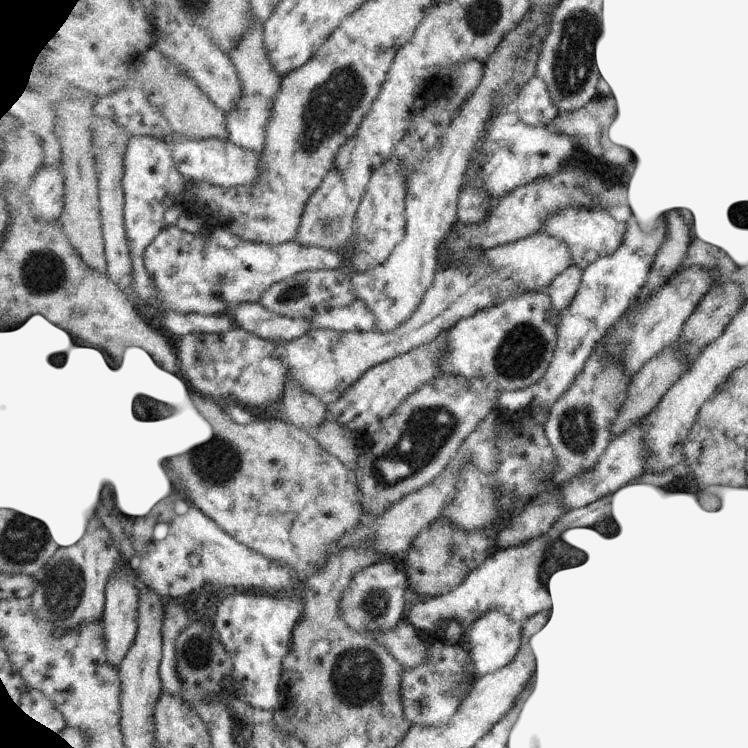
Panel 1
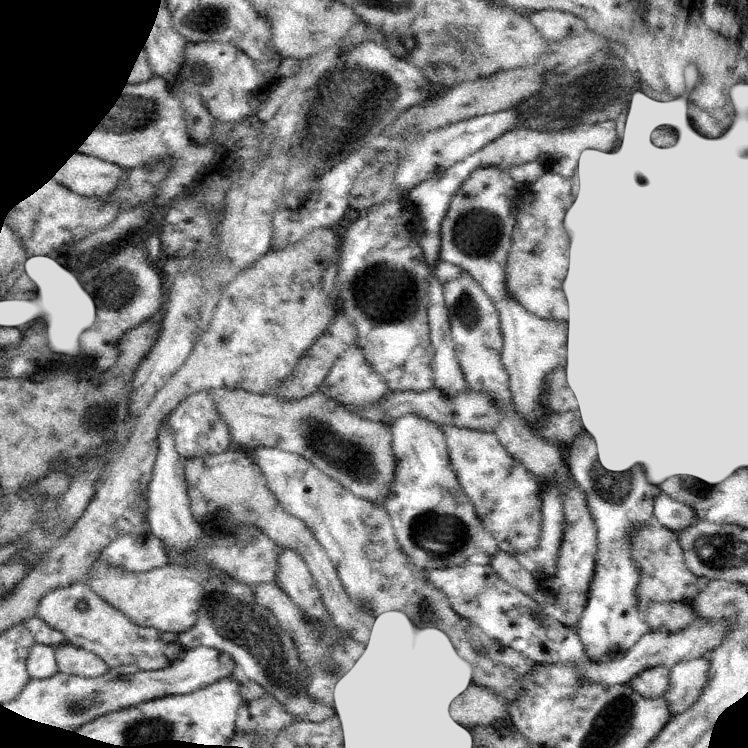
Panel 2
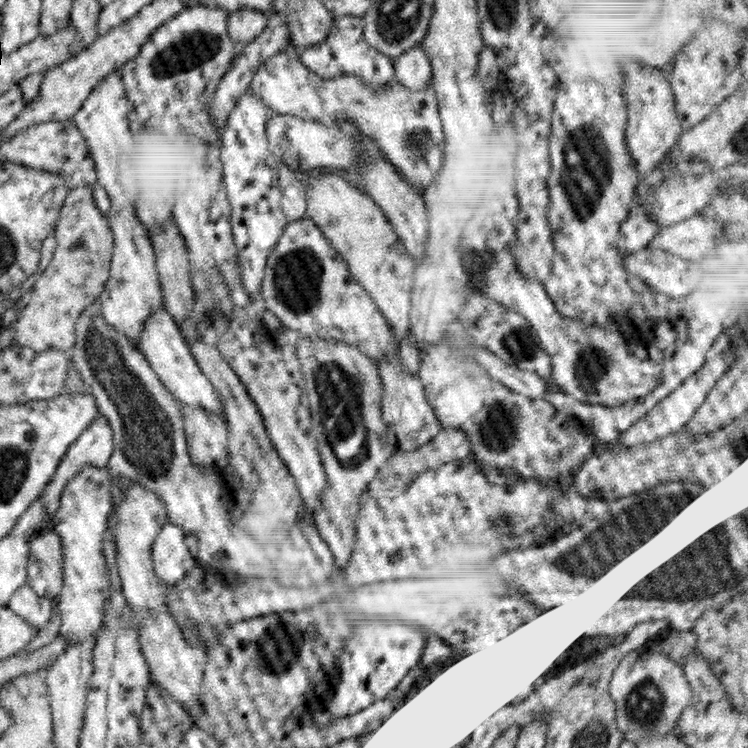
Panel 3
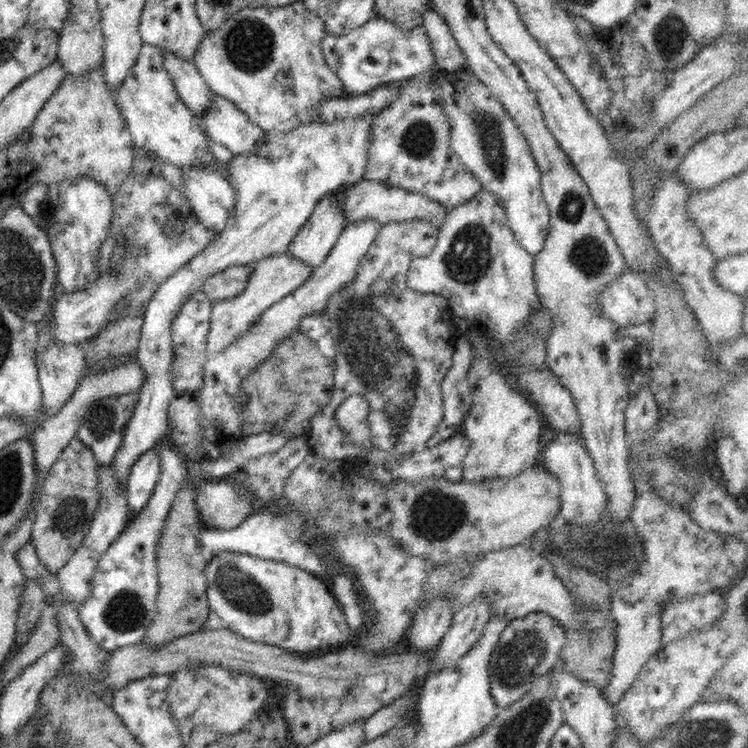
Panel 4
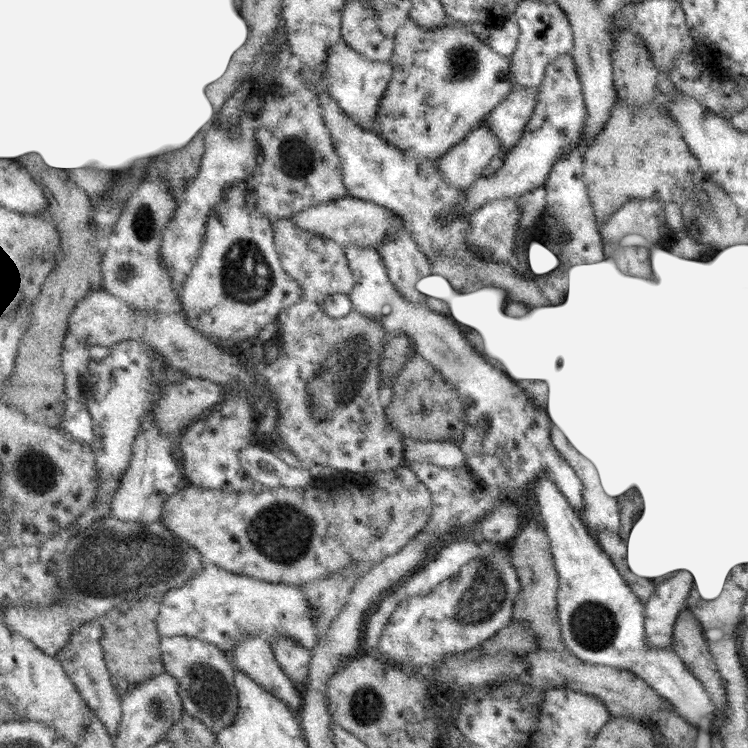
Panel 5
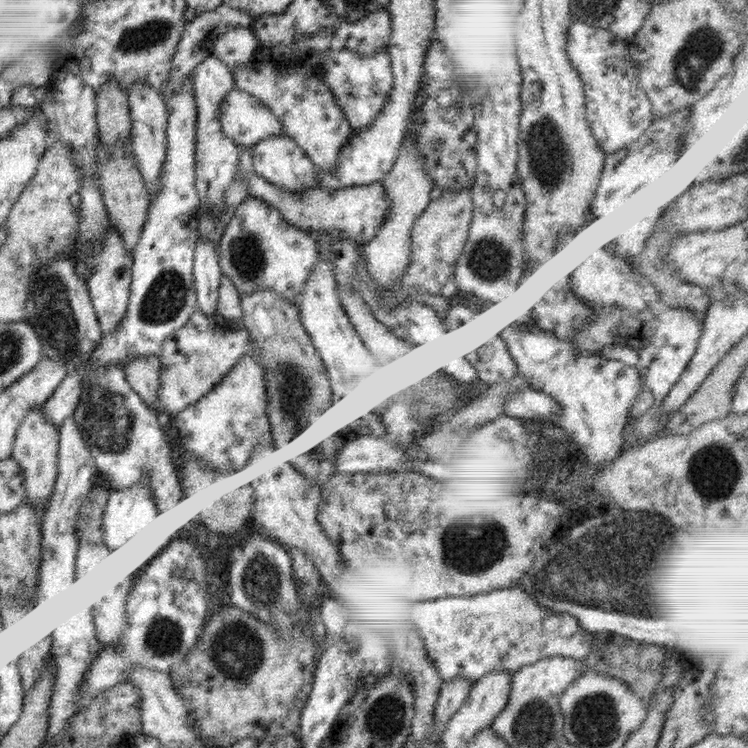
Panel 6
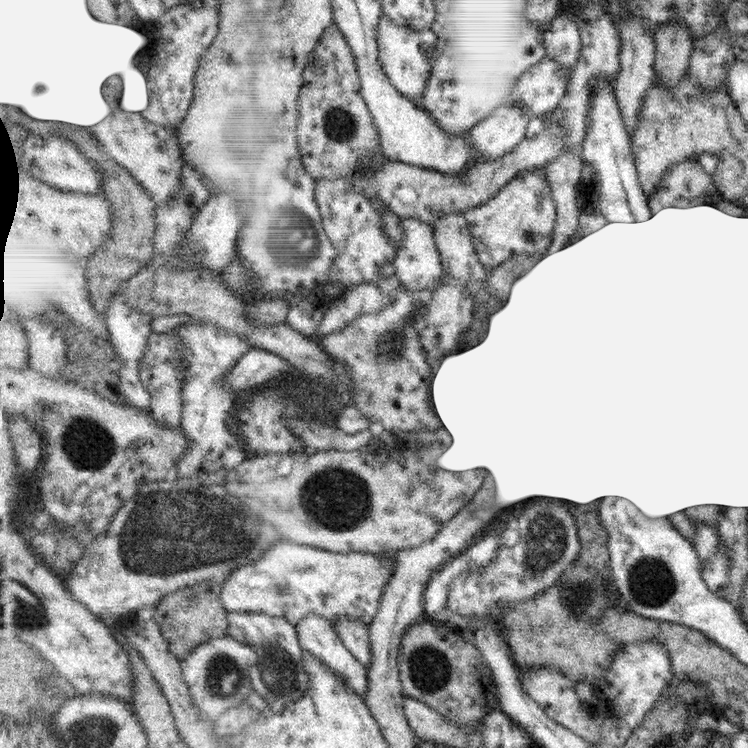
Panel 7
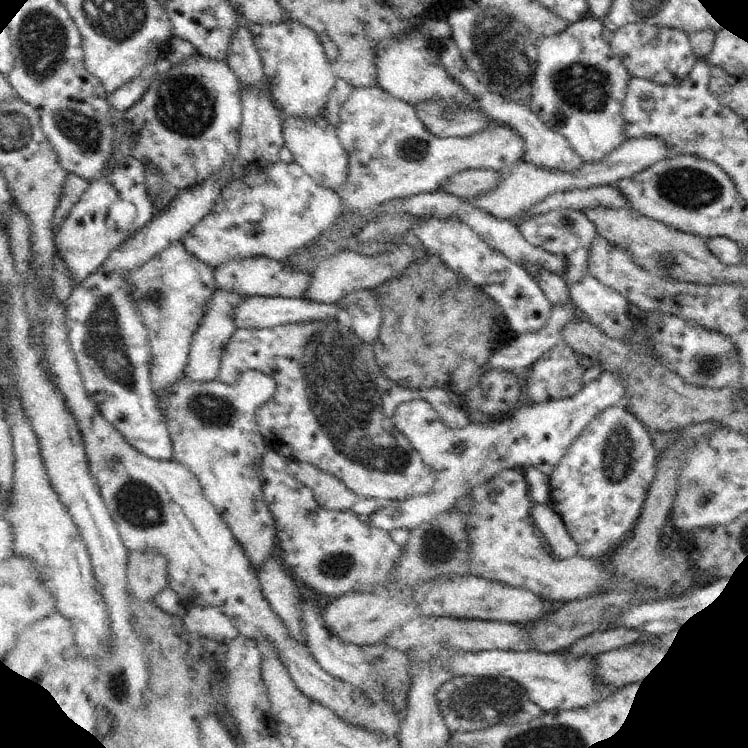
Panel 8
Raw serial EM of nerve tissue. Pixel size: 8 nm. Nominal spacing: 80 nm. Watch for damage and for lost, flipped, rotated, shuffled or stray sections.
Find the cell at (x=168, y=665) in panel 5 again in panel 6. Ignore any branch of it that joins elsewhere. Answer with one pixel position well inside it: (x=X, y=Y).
(x=531, y=724)

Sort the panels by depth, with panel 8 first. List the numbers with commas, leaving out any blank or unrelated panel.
8, 4, 5, 7, 6, 1, 3, 2

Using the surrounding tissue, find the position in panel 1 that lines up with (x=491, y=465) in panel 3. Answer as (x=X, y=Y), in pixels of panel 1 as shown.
(x=259, y=415)

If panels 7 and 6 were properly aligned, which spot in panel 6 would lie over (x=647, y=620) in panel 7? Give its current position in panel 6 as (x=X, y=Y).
(x=168, y=677)

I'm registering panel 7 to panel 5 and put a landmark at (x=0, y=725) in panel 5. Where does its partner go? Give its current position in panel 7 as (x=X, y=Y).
(x=61, y=702)

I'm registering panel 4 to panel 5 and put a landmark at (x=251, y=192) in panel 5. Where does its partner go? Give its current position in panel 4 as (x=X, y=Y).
(x=462, y=175)

